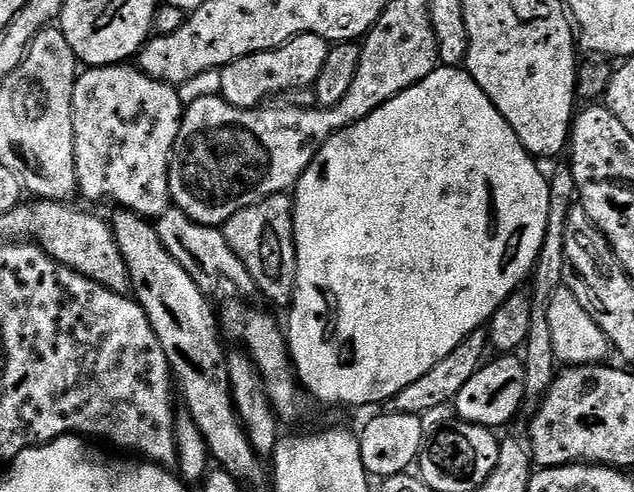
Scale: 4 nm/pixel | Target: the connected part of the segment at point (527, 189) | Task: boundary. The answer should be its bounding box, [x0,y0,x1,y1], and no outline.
[287,66,549,404]

